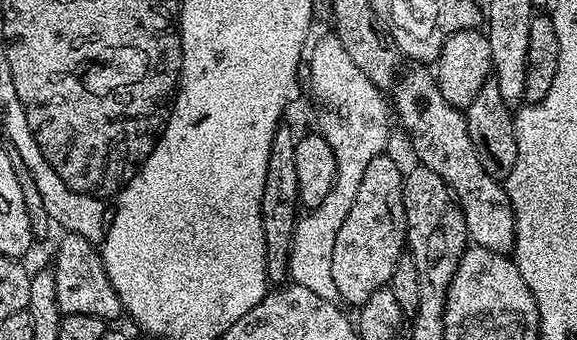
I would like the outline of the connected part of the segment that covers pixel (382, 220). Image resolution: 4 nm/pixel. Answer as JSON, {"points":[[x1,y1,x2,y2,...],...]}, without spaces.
{"points":[[389,154,376,156,359,182,359,194,335,237,335,251,331,253,331,274,335,277,337,295,354,306,365,305,371,294,388,285,395,266,406,251,405,207,403,190,405,177]]}

